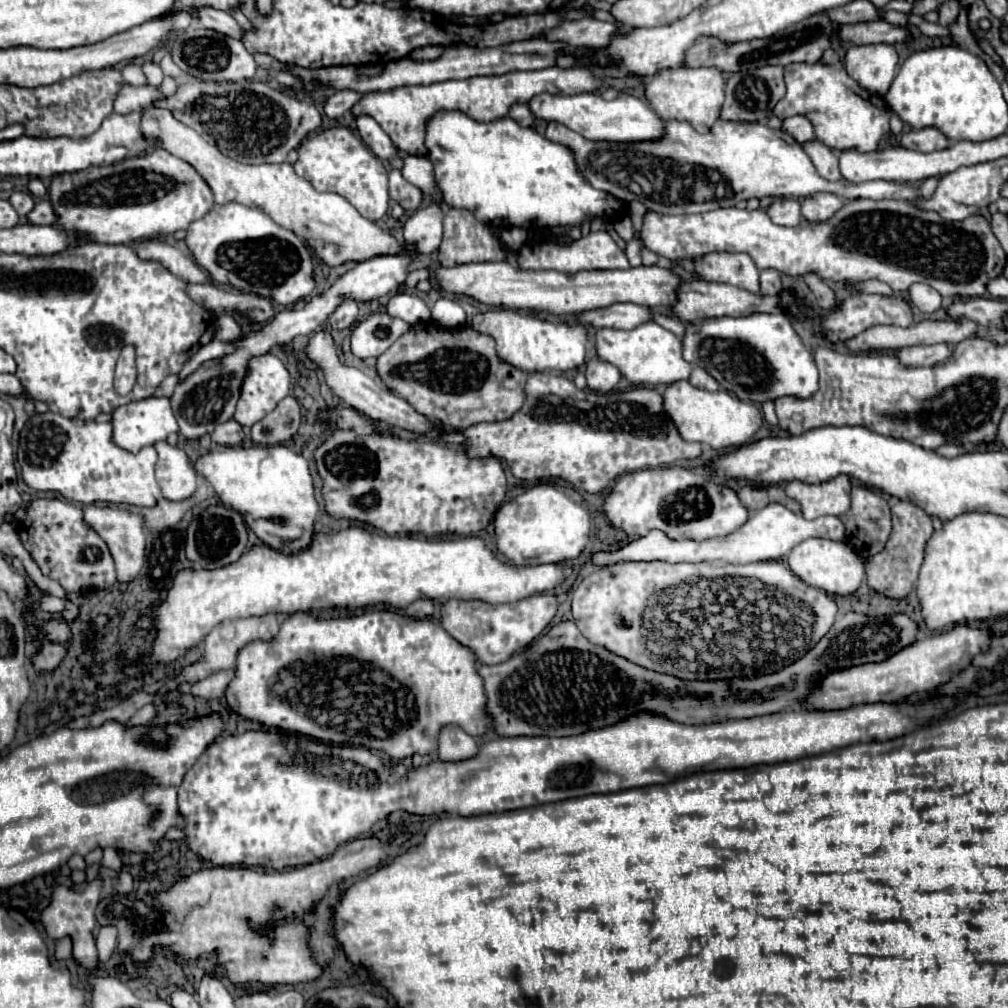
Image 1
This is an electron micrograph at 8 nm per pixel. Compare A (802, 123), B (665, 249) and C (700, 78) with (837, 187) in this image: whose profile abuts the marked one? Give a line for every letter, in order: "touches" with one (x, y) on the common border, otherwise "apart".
A: touches (792, 137)
B: touches (693, 213)
C: touches (691, 125)

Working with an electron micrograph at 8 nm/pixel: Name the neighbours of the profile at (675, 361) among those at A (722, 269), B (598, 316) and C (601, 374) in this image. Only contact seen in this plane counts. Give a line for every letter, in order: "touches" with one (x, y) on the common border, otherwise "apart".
A: apart
B: touches (623, 329)
C: touches (610, 363)

